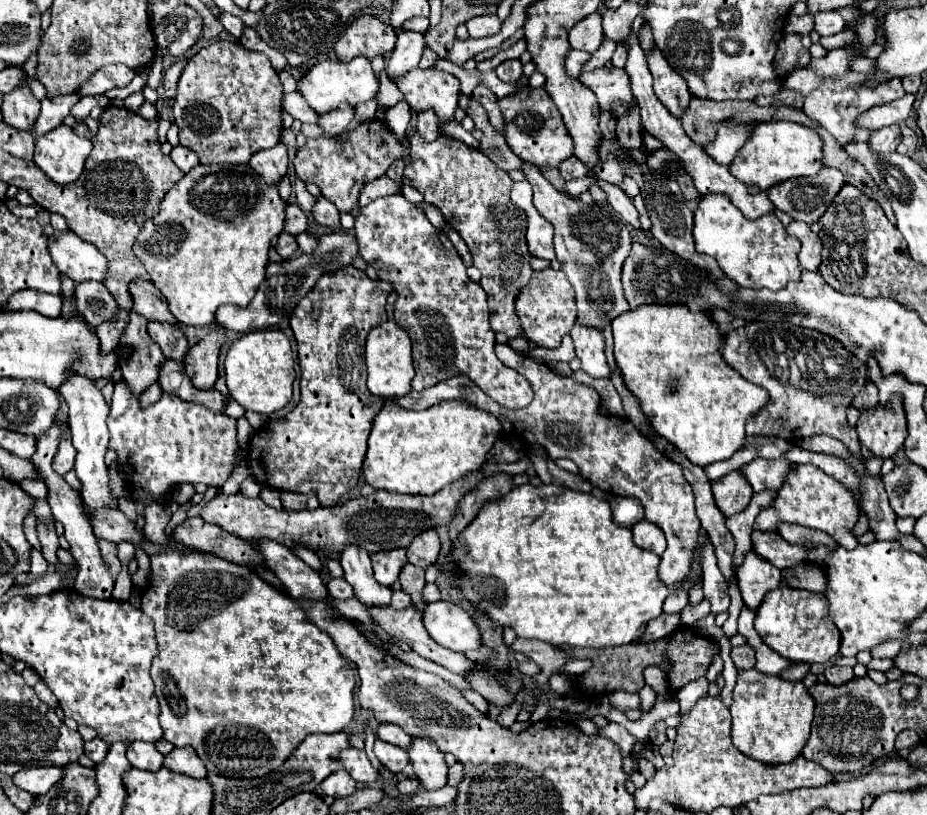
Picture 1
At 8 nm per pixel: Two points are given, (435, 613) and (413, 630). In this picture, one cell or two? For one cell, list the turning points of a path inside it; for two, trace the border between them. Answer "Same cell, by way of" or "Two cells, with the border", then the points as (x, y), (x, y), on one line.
Two cells, with the border (422, 613), (422, 622), (430, 638), (433, 638), (444, 648), (462, 653)

